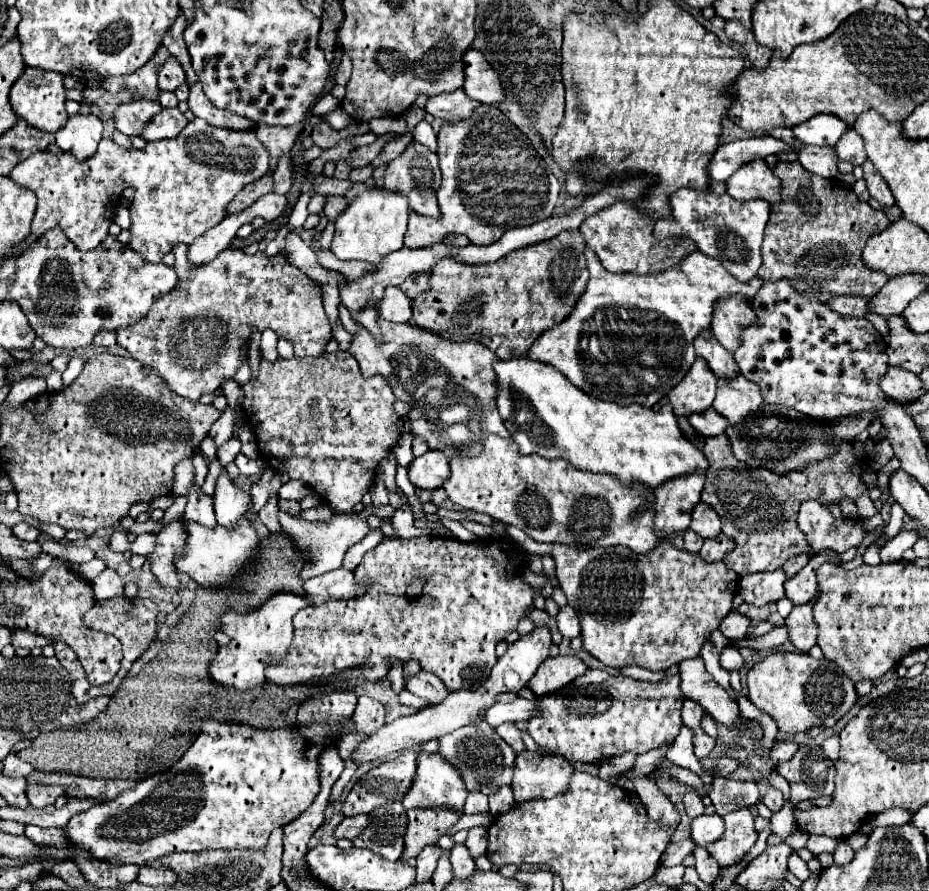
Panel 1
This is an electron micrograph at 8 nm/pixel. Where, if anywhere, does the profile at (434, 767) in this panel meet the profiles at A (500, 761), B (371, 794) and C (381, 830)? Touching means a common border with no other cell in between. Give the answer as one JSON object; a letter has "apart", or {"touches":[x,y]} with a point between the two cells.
{"A":{"touches":[457,768]},"B":{"touches":[413,776]},"C":{"touches":[403,805]}}

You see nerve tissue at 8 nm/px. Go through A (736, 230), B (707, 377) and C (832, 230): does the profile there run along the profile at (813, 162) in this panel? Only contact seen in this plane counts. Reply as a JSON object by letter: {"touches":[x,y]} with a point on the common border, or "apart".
{"A":"apart","B":"apart","C":{"touches":[812,172]}}

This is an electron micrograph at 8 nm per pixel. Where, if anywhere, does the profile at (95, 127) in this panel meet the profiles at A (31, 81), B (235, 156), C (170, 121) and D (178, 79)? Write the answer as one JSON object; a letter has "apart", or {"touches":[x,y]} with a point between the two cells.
{"A":{"touches":[63,125]},"B":{"touches":[84,158]},"C":"apart","D":"apart"}

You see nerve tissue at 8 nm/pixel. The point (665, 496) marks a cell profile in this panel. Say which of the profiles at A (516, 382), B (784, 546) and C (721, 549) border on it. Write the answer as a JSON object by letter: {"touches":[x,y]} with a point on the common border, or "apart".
{"A":{"touches":[681,475]},"B":{"touches":[703,485]},"C":"apart"}

